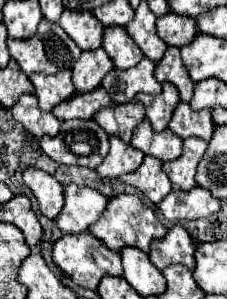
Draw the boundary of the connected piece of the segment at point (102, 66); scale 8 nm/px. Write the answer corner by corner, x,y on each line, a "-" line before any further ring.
86,50
72,70
72,82
78,92
90,92
100,86
104,74
108,74
110,70
114,70
114,62
106,54
106,50

